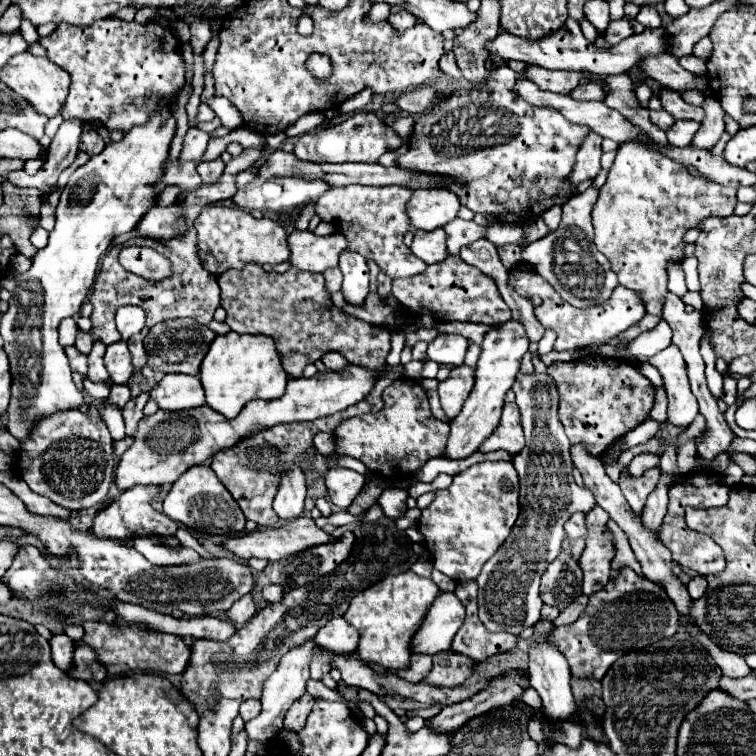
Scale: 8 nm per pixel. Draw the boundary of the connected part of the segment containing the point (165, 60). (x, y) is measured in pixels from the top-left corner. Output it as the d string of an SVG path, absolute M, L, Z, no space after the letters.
M107 18L97 20L91 26L59 24L53 34L39 38L39 44L47 48L51 62L71 74L71 90L61 110L65 120L83 120L125 134L133 126L147 124L149 116L153 116L163 106L163 102L167 102L185 86L185 70L179 54L181 44L173 30L161 26L157 20L141 24L137 20L127 22L121 18Z

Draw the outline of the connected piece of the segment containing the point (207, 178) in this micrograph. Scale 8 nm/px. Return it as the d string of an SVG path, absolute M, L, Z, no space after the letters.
M221 158L197 164L197 172L199 172L203 184L213 184L215 180L219 180L219 176L223 174L223 170L225 170L225 162Z

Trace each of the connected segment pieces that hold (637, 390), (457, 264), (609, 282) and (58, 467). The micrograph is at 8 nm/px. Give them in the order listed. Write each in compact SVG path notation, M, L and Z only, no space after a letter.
M587 356L577 362L553 362L547 374L559 388L559 420L575 442L585 442L593 456L601 456L615 440L639 426L651 410L651 382L629 360Z
M447 256L447 260L439 264L431 264L423 274L413 278L395 278L391 284L391 292L405 308L405 316L409 314L427 314L433 318L447 320L463 320L463 322L481 322L481 324L503 324L511 320L511 310L499 296L497 286L491 276L475 270L459 256Z
M587 188L585 192L571 196L563 204L563 218L559 228L523 248L523 262L531 264L547 282L553 284L559 296L575 308L585 308L585 294L609 294L617 284L617 276L611 270L609 260L595 248L593 242L591 210L595 200L595 188Z
M89 404L87 412L65 410L65 412L57 412L47 418L41 418L35 424L31 436L21 444L21 454L17 456L15 468L33 492L51 498L55 504L59 504L63 508L85 510L85 508L91 508L91 506L103 502L109 492L109 486L113 484L115 460L113 460L113 438L107 430L107 424L105 424L99 408Z

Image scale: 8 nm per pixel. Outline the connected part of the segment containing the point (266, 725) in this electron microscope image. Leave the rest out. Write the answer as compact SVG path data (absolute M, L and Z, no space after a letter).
M309 640L309 642L305 642L303 646L289 650L289 652L281 658L277 670L269 676L269 680L267 680L265 686L263 686L263 696L261 696L261 706L263 706L263 708L261 708L261 714L255 716L253 720L245 722L247 740L265 742L265 740L273 738L273 736L277 734L277 730L283 726L283 718L285 718L289 706L291 706L297 698L301 698L301 696L305 694L305 684L307 684L307 680L309 680L309 664L311 664L311 650L313 650L313 648L315 648L315 642Z

